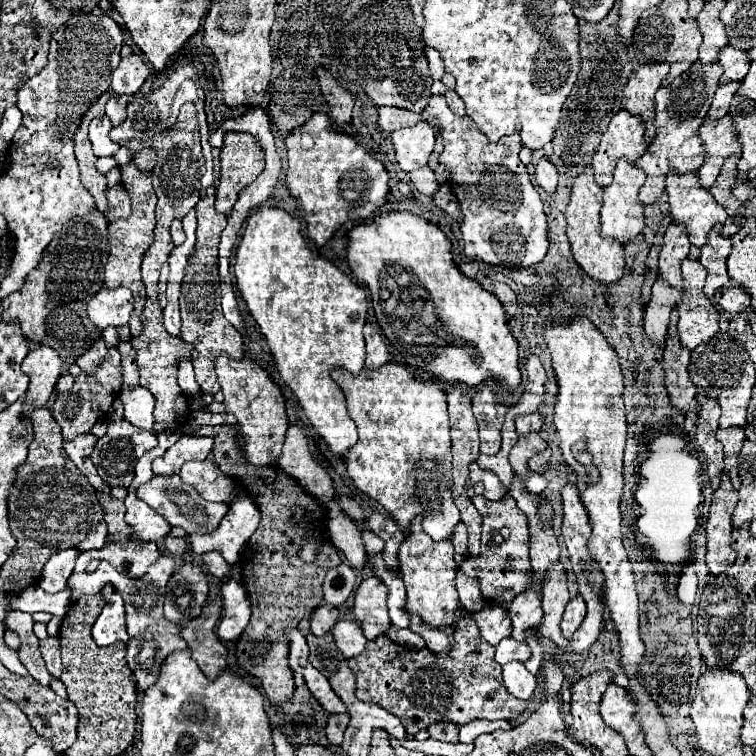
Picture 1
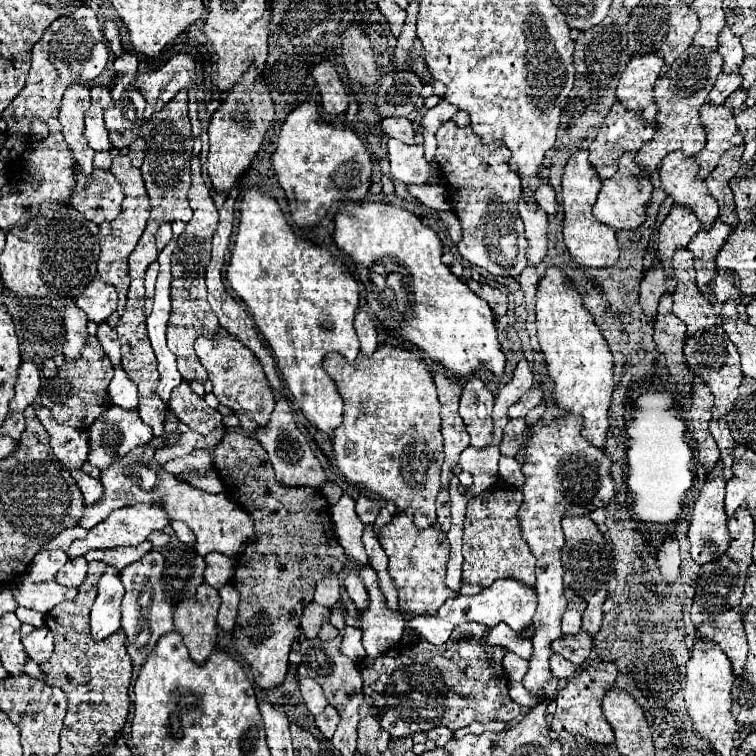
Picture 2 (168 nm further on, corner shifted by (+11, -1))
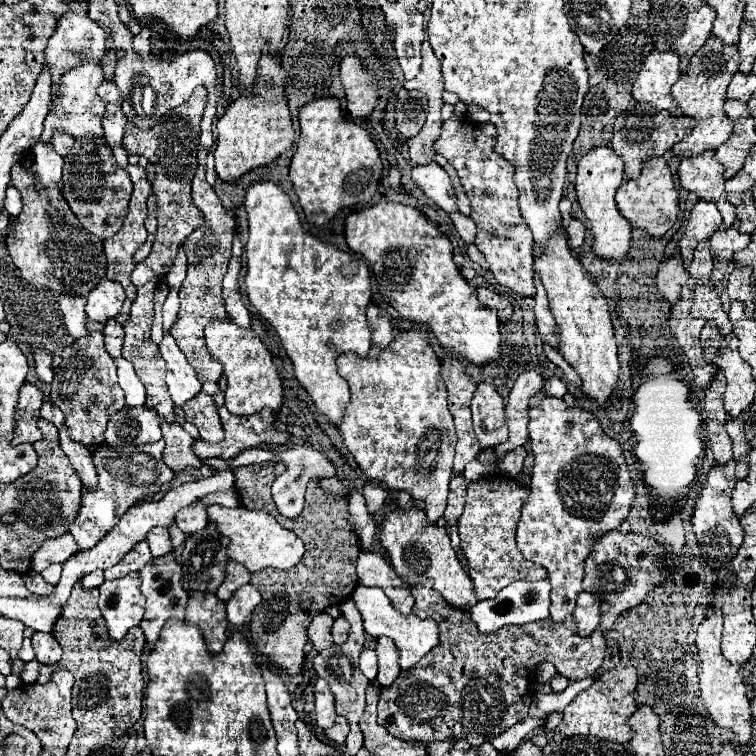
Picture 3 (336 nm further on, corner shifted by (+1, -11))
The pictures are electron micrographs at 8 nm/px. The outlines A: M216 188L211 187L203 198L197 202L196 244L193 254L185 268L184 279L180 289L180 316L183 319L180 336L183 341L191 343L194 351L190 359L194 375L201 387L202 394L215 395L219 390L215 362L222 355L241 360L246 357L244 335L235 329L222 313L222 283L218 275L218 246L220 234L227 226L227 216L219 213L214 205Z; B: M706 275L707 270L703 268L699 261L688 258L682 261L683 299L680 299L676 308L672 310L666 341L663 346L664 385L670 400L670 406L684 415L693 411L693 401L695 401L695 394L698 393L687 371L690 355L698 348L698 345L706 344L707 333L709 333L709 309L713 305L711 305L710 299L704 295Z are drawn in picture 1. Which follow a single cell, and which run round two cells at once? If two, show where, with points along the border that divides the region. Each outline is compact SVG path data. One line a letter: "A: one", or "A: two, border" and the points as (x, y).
A: one
B: two, border (676, 308), (675, 310), (678, 314), (676, 328), (679, 343), (690, 352)

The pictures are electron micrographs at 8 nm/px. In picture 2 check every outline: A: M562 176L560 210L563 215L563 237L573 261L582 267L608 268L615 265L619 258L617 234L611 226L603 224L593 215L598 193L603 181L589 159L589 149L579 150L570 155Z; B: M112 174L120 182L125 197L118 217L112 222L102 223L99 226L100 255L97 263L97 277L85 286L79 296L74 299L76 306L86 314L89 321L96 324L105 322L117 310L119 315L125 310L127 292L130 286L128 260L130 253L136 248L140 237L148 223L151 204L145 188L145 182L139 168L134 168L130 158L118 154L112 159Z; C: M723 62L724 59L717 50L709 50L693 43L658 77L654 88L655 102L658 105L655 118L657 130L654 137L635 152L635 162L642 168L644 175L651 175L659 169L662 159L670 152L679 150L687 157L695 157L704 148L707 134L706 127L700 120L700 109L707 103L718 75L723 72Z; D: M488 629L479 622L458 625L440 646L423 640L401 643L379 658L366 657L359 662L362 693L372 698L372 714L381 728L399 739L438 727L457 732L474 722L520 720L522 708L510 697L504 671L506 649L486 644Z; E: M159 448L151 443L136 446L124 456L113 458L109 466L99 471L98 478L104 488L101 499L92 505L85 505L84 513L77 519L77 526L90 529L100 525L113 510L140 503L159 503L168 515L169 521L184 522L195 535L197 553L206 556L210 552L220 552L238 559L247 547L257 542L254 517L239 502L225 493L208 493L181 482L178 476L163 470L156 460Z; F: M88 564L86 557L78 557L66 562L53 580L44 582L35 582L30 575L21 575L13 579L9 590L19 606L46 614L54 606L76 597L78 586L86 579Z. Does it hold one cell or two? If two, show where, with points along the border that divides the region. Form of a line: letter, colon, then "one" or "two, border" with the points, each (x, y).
A: one
B: two, border (98, 275), (115, 290), (117, 309)
C: one
D: one
E: one
F: two, border (53, 579), (68, 587), (75, 587), (77, 589)

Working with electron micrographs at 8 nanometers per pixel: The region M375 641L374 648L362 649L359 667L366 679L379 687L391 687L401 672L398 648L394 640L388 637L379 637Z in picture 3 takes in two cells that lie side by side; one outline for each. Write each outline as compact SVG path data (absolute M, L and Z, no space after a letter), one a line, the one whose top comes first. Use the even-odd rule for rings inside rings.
M388 637L375 639L375 650L377 656L377 679L379 687L391 687L401 672L399 667L399 651L394 640Z
M364 647L362 649L359 657L359 667L366 679L376 682L378 673L377 656L373 648Z

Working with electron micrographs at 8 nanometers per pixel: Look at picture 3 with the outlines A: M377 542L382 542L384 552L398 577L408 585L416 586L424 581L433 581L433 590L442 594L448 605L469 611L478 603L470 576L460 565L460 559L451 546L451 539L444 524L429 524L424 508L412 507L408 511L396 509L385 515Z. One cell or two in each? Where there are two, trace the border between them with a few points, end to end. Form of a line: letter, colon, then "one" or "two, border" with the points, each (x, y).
A: one

